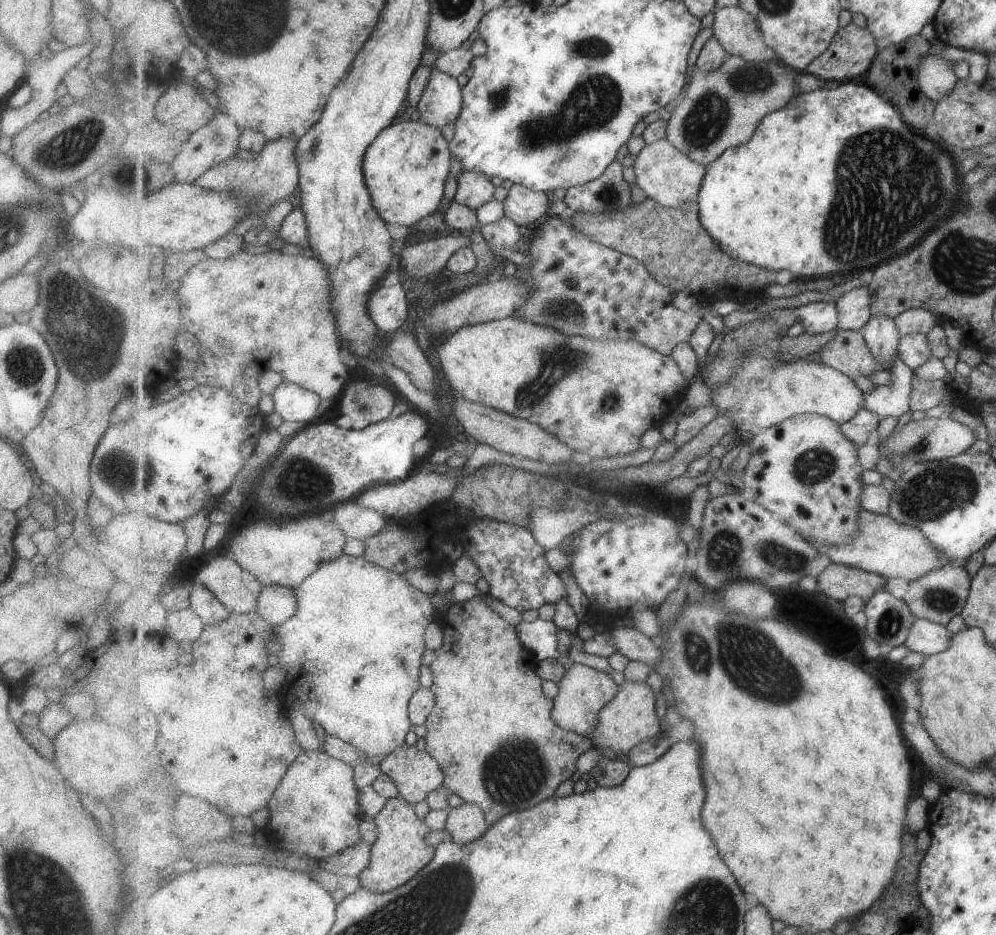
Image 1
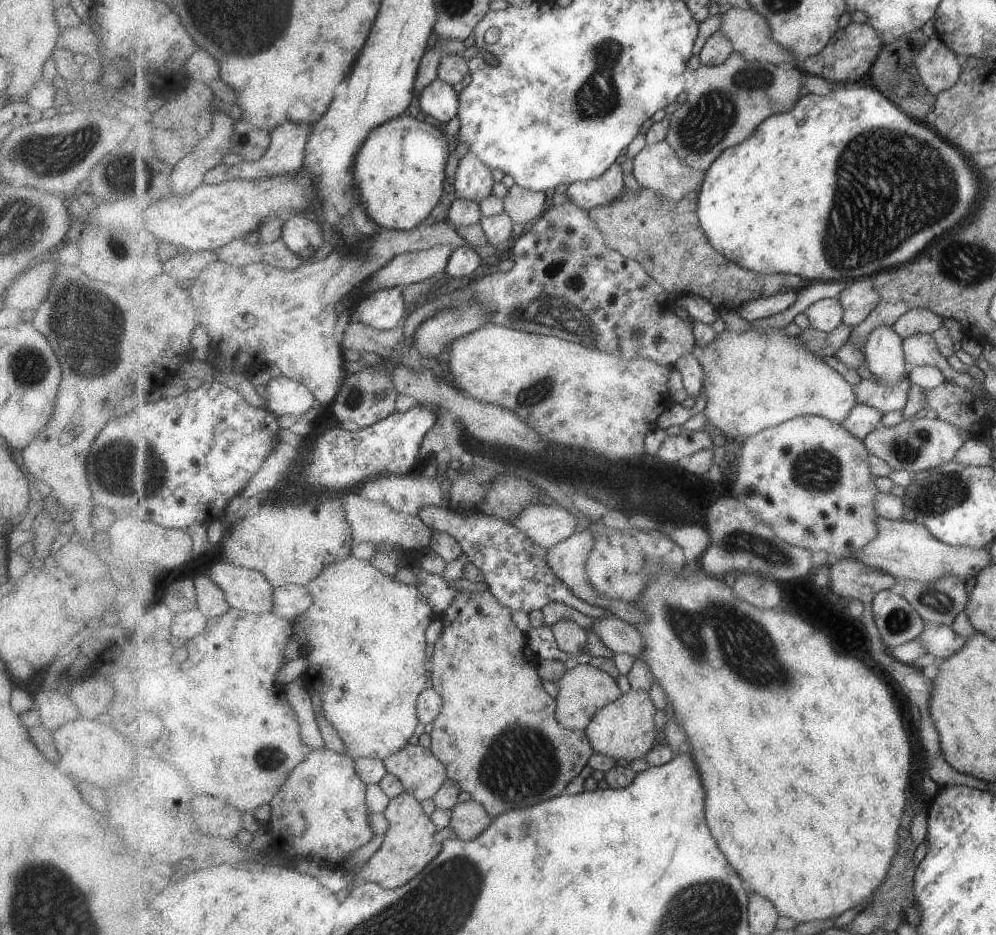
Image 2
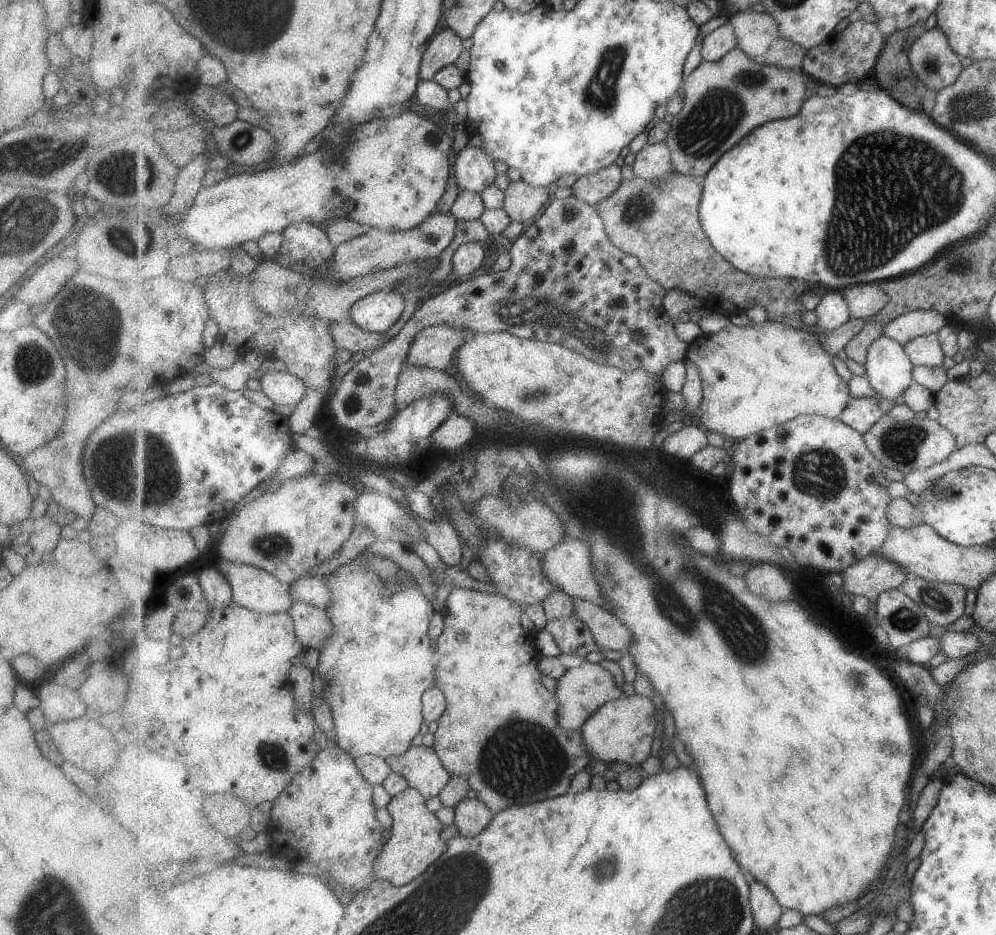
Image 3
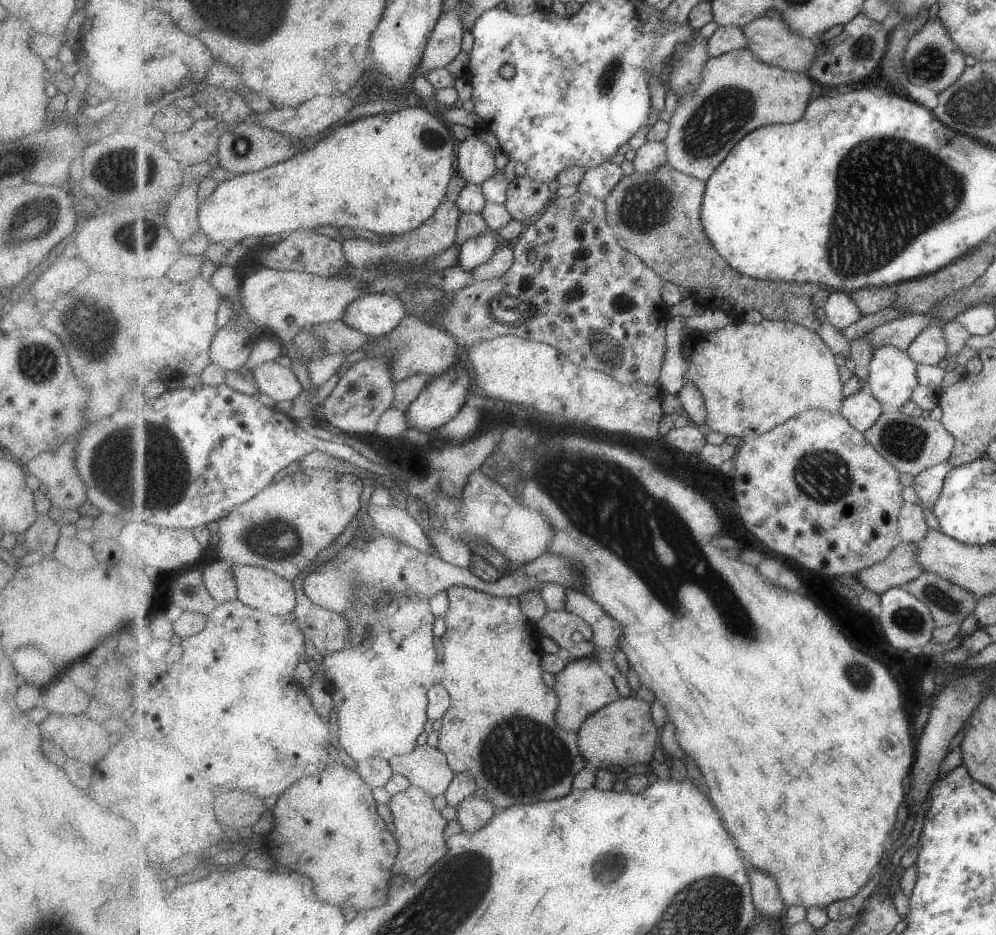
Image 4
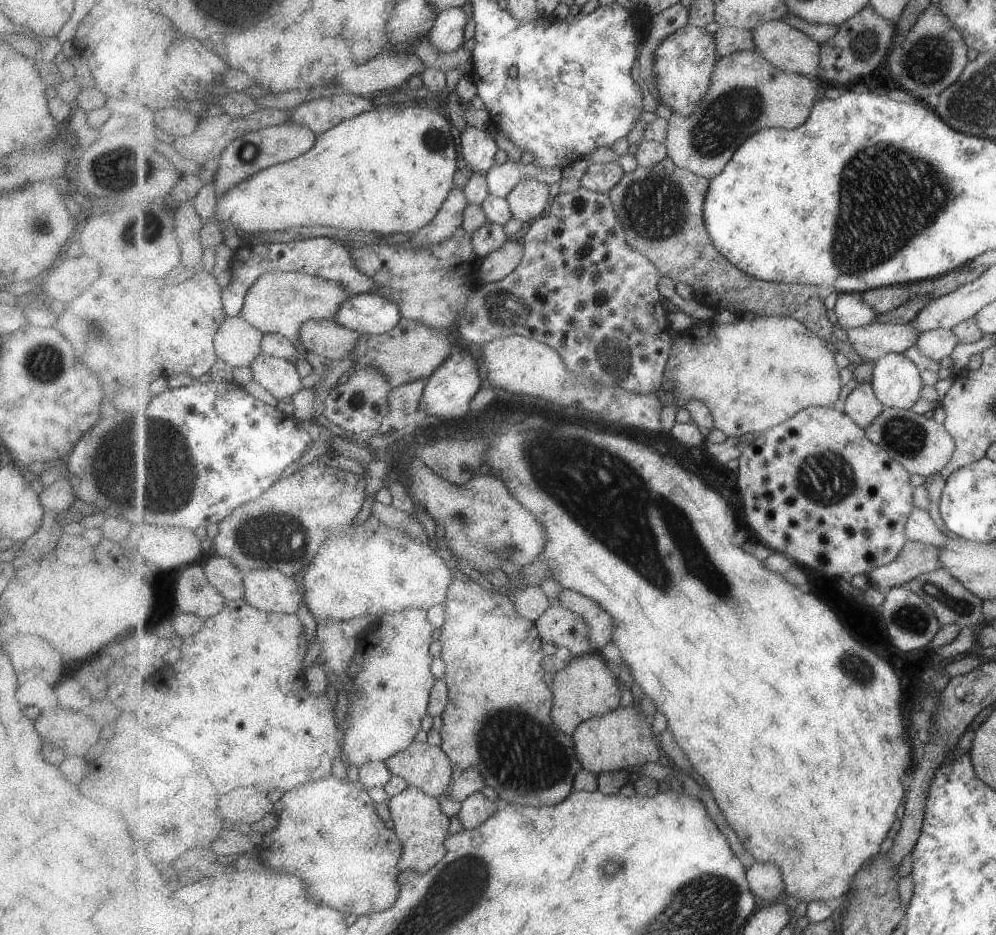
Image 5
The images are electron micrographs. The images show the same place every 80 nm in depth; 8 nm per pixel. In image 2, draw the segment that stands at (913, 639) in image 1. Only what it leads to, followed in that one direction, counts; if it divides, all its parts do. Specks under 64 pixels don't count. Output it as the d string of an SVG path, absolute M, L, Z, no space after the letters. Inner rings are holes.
M945 625L927 628L920 634L919 638L926 644L928 652L937 657L937 660L949 658L966 641L966 638L955 634L951 627Z

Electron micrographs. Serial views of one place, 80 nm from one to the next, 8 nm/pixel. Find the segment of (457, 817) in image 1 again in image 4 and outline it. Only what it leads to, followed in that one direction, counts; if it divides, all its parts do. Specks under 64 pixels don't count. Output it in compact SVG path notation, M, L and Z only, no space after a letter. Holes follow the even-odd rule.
M469 795L458 806L458 821L465 833L480 831L497 812L496 806L485 797Z

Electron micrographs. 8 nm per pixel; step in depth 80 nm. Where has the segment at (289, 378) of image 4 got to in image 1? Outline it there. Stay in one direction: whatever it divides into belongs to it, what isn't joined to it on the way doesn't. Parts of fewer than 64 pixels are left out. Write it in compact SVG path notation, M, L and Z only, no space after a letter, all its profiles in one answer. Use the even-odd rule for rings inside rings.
M282 380L274 390L274 411L285 421L299 422L307 426L317 421L317 410L323 400L319 394L300 384Z

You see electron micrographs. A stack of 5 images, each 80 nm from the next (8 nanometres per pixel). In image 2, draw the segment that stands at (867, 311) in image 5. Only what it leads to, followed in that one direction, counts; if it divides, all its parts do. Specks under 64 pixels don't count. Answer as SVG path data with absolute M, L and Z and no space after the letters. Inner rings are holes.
M839 295L818 300L805 310L805 314L810 318L811 327L825 332L835 330L844 322L844 308Z

